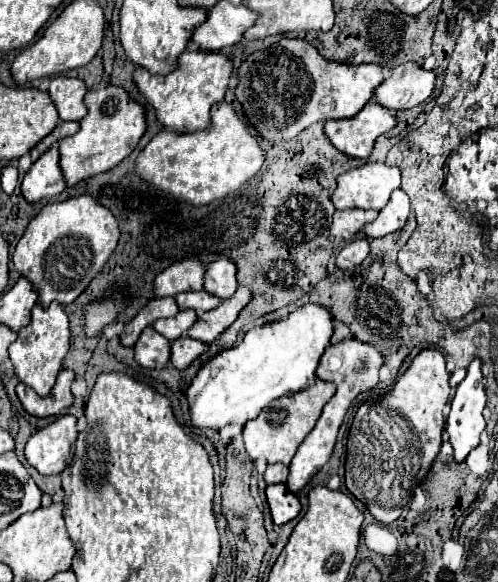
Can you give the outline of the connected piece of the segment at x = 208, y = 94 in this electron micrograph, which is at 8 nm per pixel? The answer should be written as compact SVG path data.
M184 51L178 69L174 69L170 75L154 75L138 67L134 73L134 83L138 85L140 93L148 99L148 103L156 109L158 121L168 129L184 133L206 129L206 125L210 125L210 107L218 101L224 101L232 69L232 59L222 53Z

